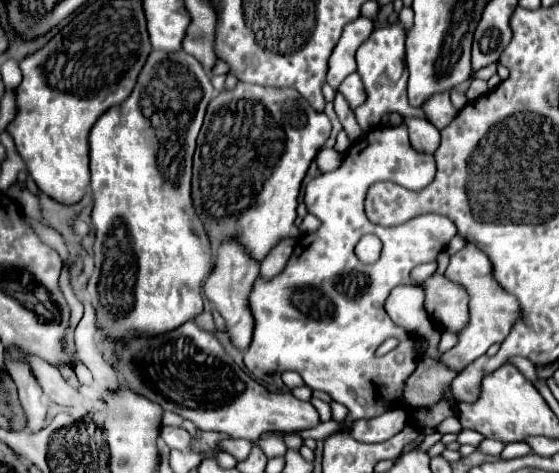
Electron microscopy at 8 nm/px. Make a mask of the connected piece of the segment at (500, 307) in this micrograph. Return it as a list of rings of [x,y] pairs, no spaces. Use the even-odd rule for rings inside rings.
[[[465,243],[465,247],[461,251],[451,255],[445,277],[455,283],[461,283],[471,297],[471,301],[469,301],[469,329],[463,329],[459,333],[459,343],[451,351],[447,351],[441,359],[443,365],[447,365],[455,371],[463,371],[477,357],[485,355],[491,345],[495,345],[495,343],[501,345],[505,341],[511,327],[519,319],[523,319],[523,309],[511,293],[507,293],[505,289],[499,287],[499,283],[493,277],[493,263],[489,263],[489,257],[481,249],[477,249],[477,245],[473,245],[473,243]]]

